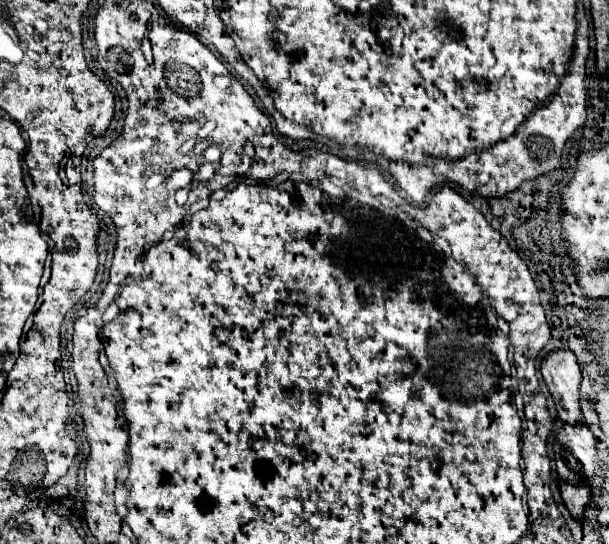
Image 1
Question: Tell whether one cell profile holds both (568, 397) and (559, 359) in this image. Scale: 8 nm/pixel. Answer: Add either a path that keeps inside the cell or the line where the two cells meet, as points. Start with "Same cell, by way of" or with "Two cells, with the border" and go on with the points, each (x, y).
Same cell, by way of (556, 377)

